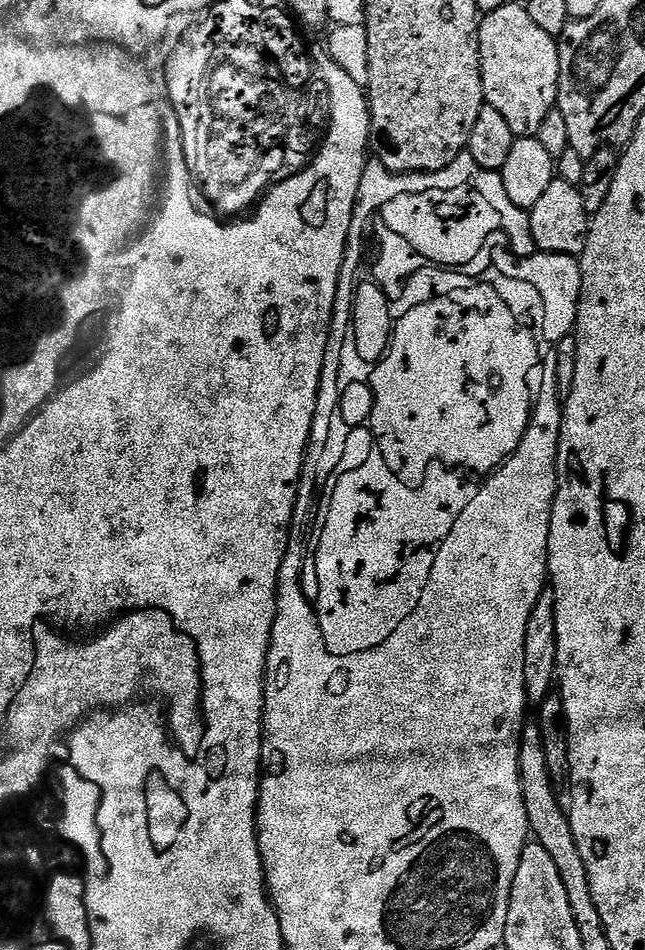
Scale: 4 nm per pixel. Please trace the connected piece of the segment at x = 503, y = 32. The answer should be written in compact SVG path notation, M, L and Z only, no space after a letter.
M505 2L498 10L487 13L480 21L480 69L482 90L487 107L498 110L510 130L518 138L535 138L546 114L556 107L558 74L560 73L560 46L557 37L546 34L531 20L523 3Z

